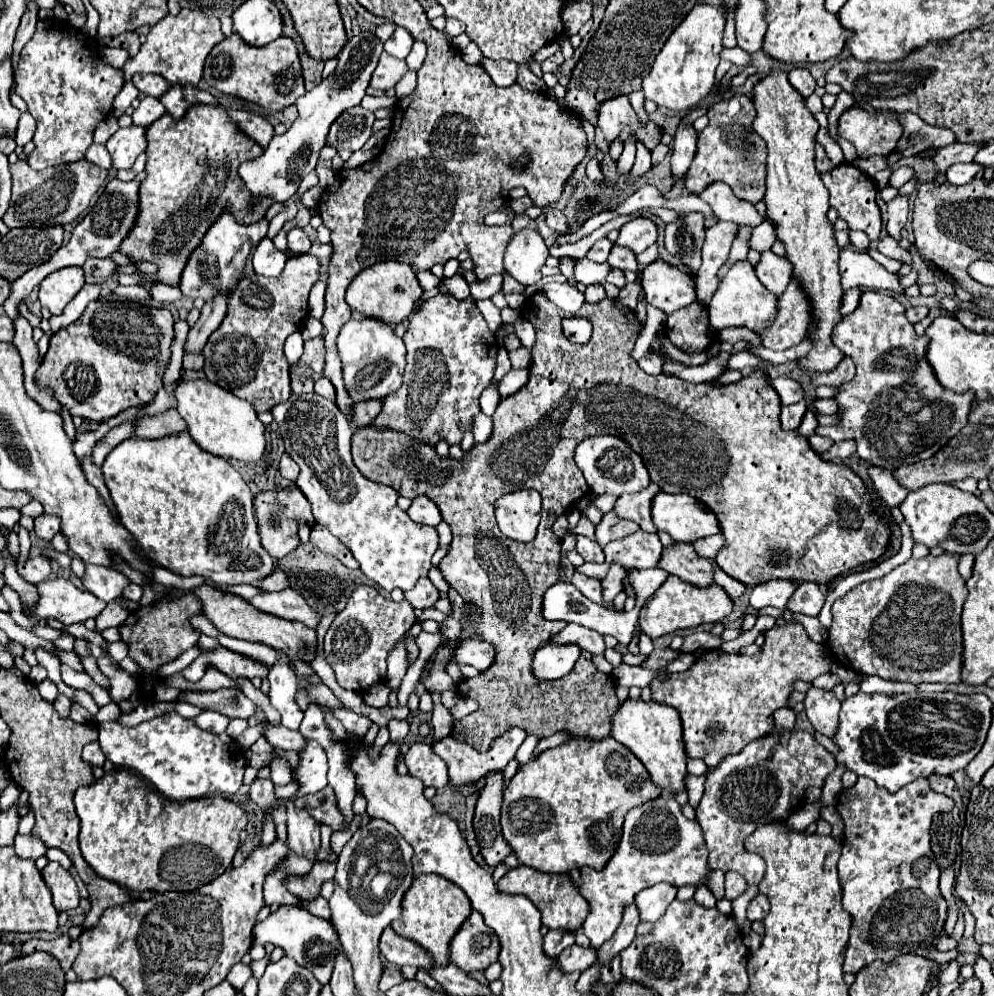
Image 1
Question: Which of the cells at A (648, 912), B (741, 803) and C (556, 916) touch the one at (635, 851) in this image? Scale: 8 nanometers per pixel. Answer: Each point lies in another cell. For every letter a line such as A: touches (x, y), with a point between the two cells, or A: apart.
A: touches (653, 886)
B: touches (705, 844)
C: touches (587, 905)

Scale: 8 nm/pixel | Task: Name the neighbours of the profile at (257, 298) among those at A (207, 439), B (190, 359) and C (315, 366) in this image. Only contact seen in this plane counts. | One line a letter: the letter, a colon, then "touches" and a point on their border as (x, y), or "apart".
A: touches (233, 394)
B: touches (203, 360)
C: touches (289, 380)

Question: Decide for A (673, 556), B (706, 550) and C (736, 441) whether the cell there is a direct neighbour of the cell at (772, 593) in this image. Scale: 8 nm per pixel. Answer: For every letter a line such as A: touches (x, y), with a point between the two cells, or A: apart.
A: apart
B: apart
C: touches (777, 578)

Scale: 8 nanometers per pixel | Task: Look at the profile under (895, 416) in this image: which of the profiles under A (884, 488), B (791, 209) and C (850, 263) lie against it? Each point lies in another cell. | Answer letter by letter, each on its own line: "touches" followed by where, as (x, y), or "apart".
A: touches (882, 467)
B: touches (832, 339)
C: touches (872, 289)

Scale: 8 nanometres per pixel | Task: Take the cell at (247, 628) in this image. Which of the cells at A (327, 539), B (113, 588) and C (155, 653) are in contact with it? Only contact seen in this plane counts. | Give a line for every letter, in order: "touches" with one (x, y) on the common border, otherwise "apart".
A: apart
B: apart
C: touches (198, 600)

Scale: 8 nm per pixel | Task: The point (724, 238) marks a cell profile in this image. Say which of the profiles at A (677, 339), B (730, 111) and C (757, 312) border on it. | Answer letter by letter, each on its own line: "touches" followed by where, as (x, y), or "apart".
A: touches (701, 303)
B: apart
C: touches (712, 295)

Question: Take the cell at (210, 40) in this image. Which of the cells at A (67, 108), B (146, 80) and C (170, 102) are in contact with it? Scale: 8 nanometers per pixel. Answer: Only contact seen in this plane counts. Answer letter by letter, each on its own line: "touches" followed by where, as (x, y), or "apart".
A: touches (123, 75)
B: touches (152, 73)
C: touches (183, 85)

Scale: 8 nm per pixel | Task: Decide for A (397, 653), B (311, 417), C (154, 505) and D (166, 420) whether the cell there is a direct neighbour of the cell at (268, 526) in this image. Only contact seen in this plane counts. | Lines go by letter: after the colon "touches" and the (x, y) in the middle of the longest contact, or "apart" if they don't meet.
A: apart
B: touches (307, 498)
C: touches (258, 533)
D: apart

